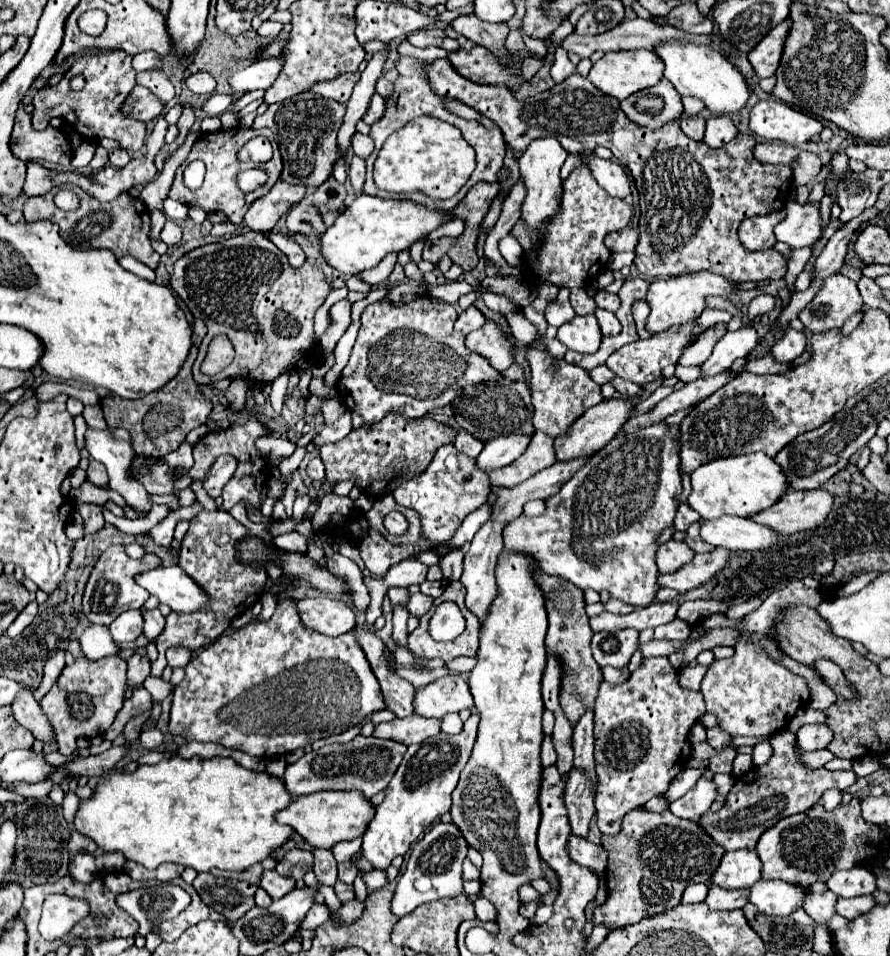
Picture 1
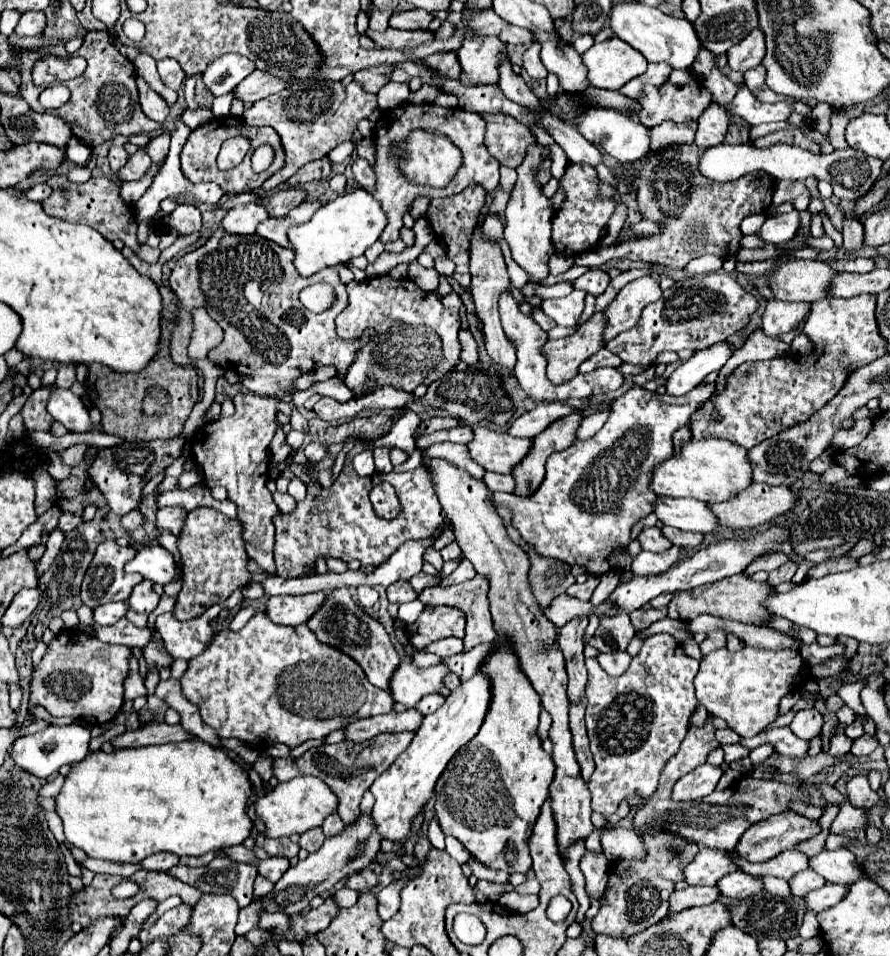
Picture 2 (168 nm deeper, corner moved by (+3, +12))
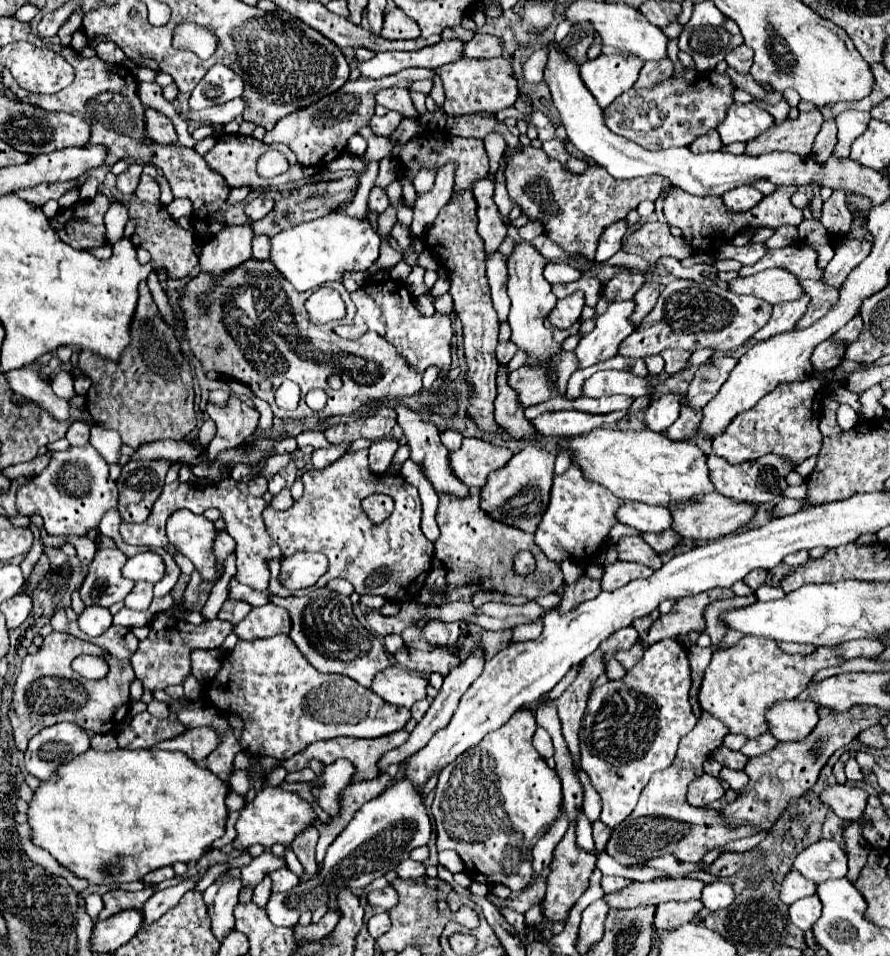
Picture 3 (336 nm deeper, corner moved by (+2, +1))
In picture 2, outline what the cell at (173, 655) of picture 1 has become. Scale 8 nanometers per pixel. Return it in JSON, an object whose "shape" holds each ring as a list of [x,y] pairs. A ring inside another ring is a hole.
{"shape":[[[240,589],[233,593],[226,601],[213,605],[207,613],[191,621],[177,621],[173,613],[163,613],[157,617],[155,627],[161,633],[167,651],[175,659],[193,659],[201,655],[215,637],[215,629],[209,625],[211,619],[219,615],[223,609],[232,609],[242,603],[243,596]]]}

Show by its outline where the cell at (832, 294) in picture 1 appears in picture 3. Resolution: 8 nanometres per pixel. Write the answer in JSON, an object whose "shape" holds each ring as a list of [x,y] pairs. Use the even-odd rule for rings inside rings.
{"shape":[[[772,268],[748,278],[736,278],[728,282],[728,288],[736,294],[754,294],[768,304],[798,300],[804,294],[798,276],[786,272],[784,268]]]}

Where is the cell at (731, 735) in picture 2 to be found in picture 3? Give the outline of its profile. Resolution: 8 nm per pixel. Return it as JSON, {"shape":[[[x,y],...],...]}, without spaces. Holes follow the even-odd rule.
{"shape":[[[720,746],[720,748],[714,752],[712,758],[714,758],[718,764],[722,764],[722,766],[726,766],[726,768],[732,768],[732,770],[742,770],[742,768],[746,766],[746,762],[748,762],[748,758],[746,758],[742,752],[734,752],[734,750],[726,748],[726,746]]]}

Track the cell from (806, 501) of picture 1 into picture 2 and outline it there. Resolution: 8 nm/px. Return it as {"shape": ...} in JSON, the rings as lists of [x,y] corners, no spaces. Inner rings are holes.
{"shape":[[[753,483],[723,503],[709,503],[719,525],[731,529],[751,529],[773,521],[793,507],[789,487],[769,487]]]}

